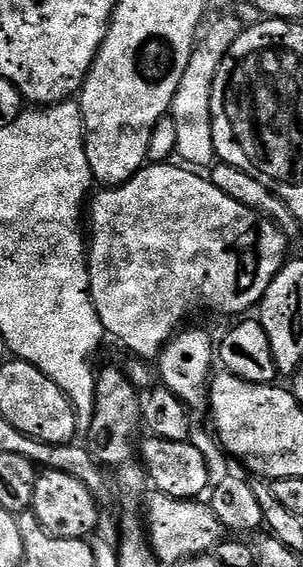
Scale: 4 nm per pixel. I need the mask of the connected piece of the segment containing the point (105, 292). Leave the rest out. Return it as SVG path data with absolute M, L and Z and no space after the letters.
M172 162L155 163L141 168L137 174L131 176L125 183L117 187L105 187L98 190L92 196L87 207L87 250L89 252L89 284L91 285L91 297L95 305L95 313L99 313L99 321L103 325L106 336L118 339L127 350L141 359L156 360L161 351L169 343L169 340L186 326L189 319L189 311L214 311L217 315L244 316L246 313L260 304L261 299L267 293L267 285L279 273L279 269L287 261L285 255L285 242L287 236L272 219L253 211L247 205L227 197L208 178L196 175L196 170L185 165L172 167Z

